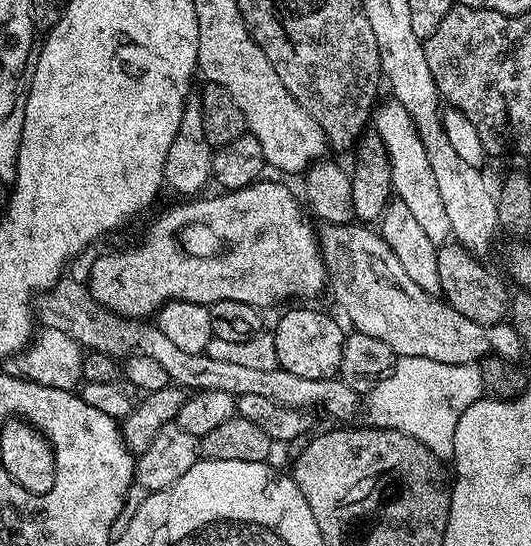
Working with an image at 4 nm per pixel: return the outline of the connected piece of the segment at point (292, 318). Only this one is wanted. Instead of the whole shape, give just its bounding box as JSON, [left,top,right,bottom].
[273,306,345,381]

